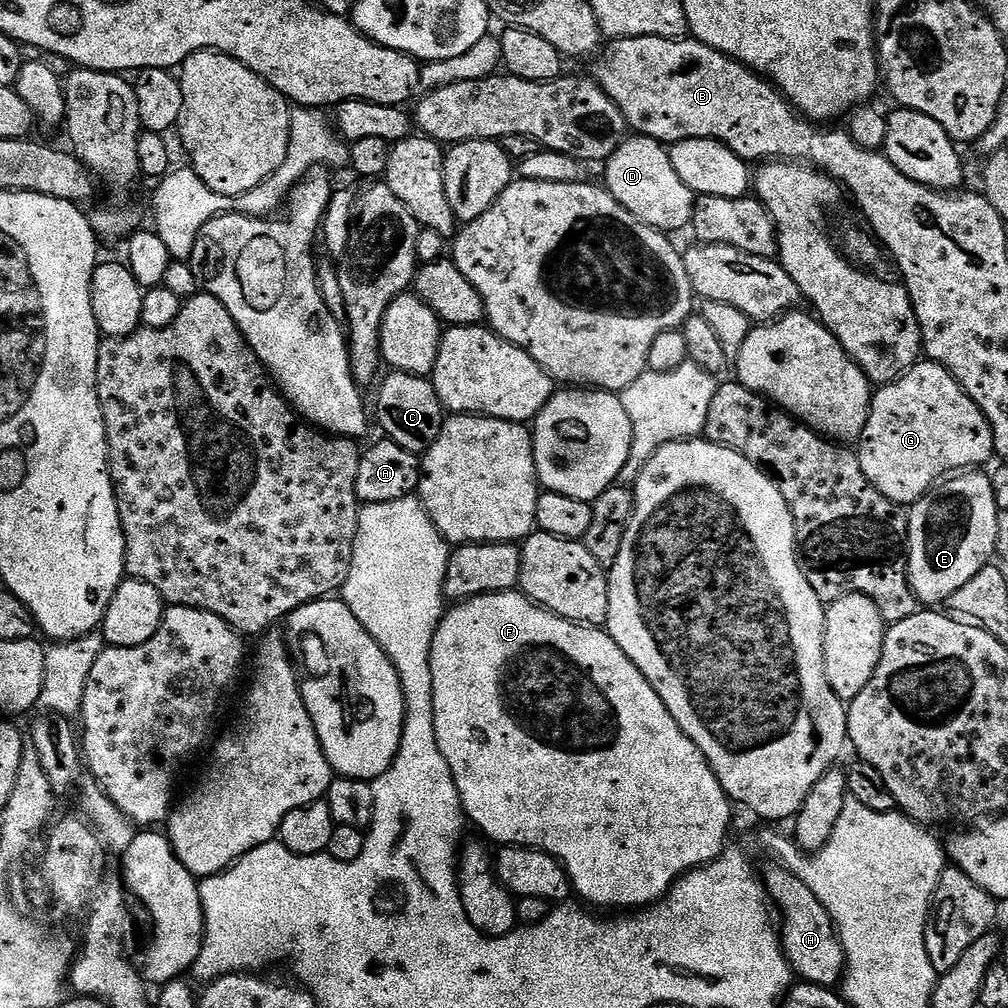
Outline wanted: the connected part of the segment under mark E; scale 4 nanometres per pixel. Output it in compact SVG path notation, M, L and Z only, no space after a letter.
M964 470L948 479L911 505L908 517L908 584L917 601L925 600L928 606L947 601L958 586L966 586L997 555L1001 511L996 506L990 478L980 470Z

